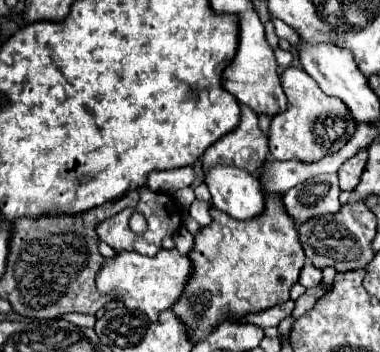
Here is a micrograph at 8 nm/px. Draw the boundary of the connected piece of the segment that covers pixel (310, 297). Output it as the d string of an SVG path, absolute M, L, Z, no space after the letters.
M319 284L319 286L315 286L315 288L311 288L311 290L307 290L299 300L295 300L295 310L293 310L293 316L295 318L299 318L299 316L303 316L327 290L331 288L331 284Z

